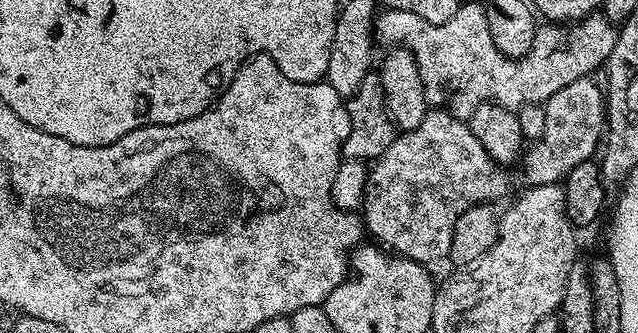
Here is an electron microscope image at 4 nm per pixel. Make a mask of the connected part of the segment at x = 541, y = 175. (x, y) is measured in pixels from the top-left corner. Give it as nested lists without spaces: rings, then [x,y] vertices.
[[[583,77],[567,84],[555,92],[544,103],[545,132],[543,143],[547,154],[542,162],[531,162],[525,170],[526,187],[540,186],[543,183],[558,183],[558,180],[579,163],[588,161],[598,144],[600,145],[605,130],[605,96],[590,77]]]

